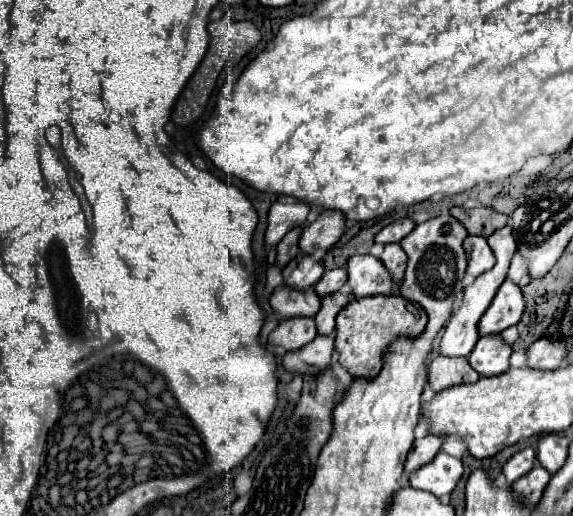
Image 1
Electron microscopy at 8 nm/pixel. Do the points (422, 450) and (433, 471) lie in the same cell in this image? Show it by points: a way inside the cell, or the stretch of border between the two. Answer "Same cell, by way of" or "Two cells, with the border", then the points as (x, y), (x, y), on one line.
Two cells, with the border (410, 474), (431, 462), (440, 451)

